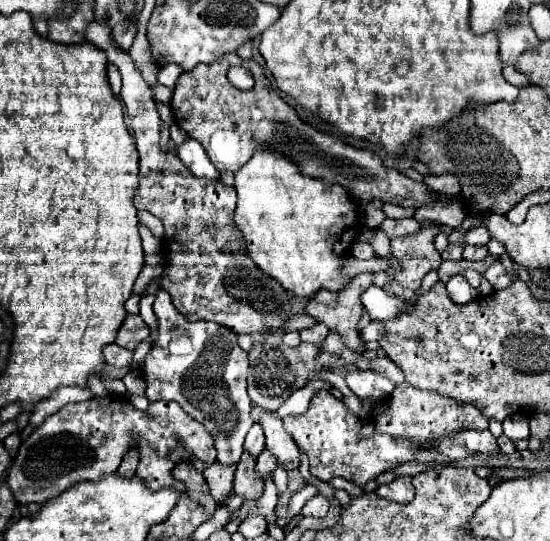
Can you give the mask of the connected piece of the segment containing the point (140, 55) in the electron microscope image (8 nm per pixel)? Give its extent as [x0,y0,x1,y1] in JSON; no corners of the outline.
[128,30,158,86]

